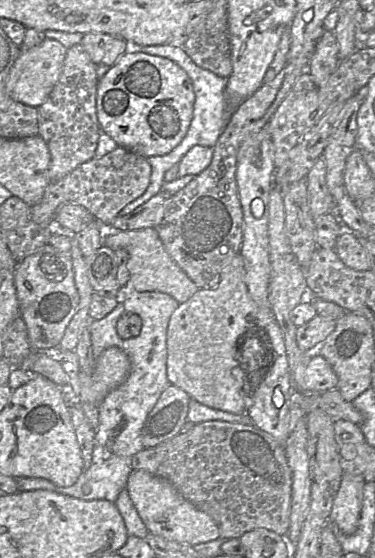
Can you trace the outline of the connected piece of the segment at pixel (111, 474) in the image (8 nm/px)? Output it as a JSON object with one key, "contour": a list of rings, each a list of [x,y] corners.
{"contour":[[[95,443],[91,465],[81,474],[74,485],[70,487],[59,487],[52,482],[41,478],[20,478],[17,479],[18,492],[47,490],[79,500],[107,500],[115,503],[121,491],[126,488],[128,477],[134,471],[131,465],[131,459],[134,455],[135,454],[112,454],[103,445],[101,446],[100,443]]]}

